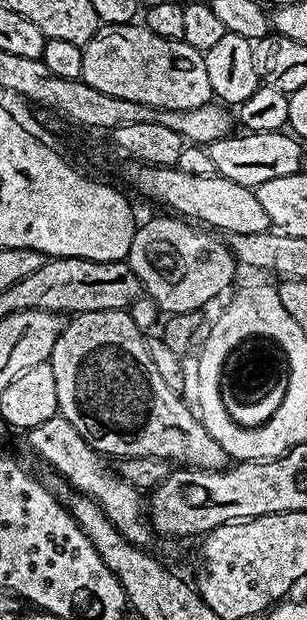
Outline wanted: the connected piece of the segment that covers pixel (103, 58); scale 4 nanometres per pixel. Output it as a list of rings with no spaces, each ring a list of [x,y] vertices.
[[[133,22],[130,24],[105,24],[101,26],[94,34],[94,38],[90,38],[90,42],[83,45],[84,53],[82,54],[82,78],[90,86],[94,86],[94,90],[102,90],[102,94],[114,94],[114,98],[130,98],[130,102],[138,102],[145,104],[151,108],[164,108],[166,110],[186,110],[187,108],[197,108],[203,104],[209,103],[213,99],[212,87],[210,86],[210,77],[206,74],[206,62],[204,61],[204,52],[195,49],[183,40],[171,40],[170,38],[162,38],[158,34],[154,34],[149,28],[144,27],[143,23]]]

